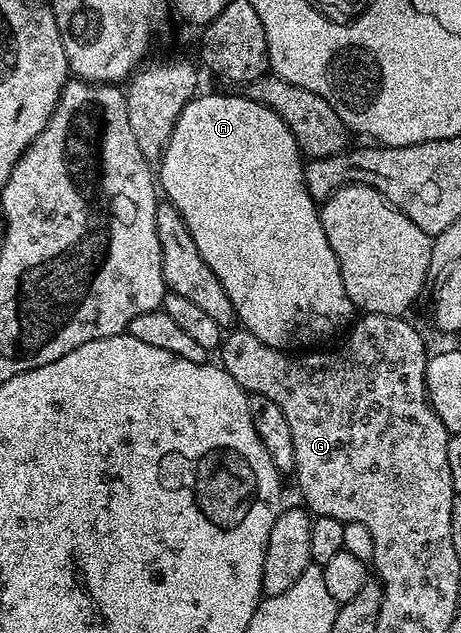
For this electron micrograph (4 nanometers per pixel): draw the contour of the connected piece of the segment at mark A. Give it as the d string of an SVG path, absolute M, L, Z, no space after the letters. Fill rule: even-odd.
M204 92L194 96L183 108L165 149L165 155L159 163L160 189L164 197L172 202L173 207L183 216L195 240L195 248L199 248L199 256L207 260L211 272L219 276L219 284L223 284L227 296L231 296L231 304L237 313L238 323L255 336L259 336L263 344L278 348L309 348L312 347L309 346L312 342L325 342L332 334L340 335L355 318L355 307L343 288L339 260L335 260L335 252L331 252L327 232L323 232L318 203L309 195L305 183L305 167L301 147L297 145L297 138L293 135L292 128L270 106L264 106L252 96L244 98L241 94L204 94Z

